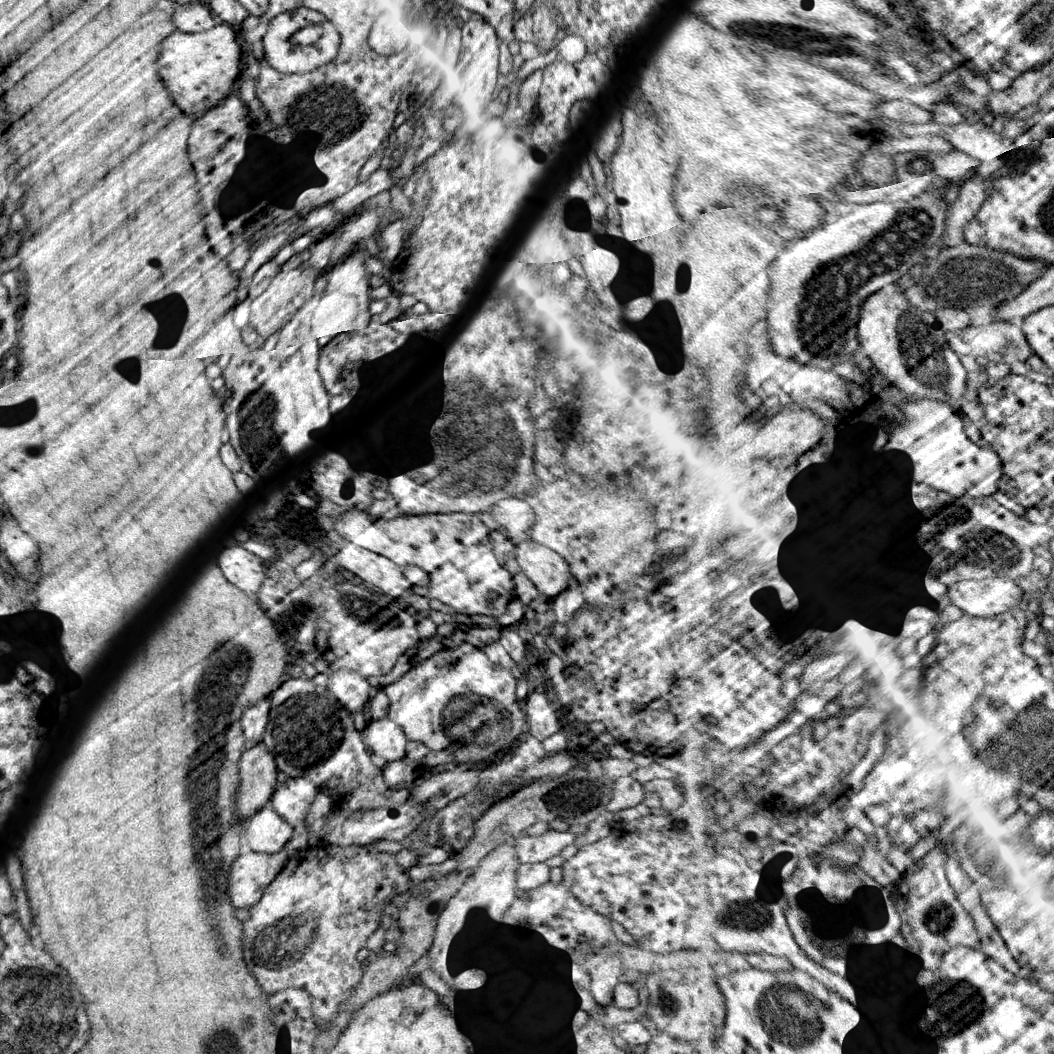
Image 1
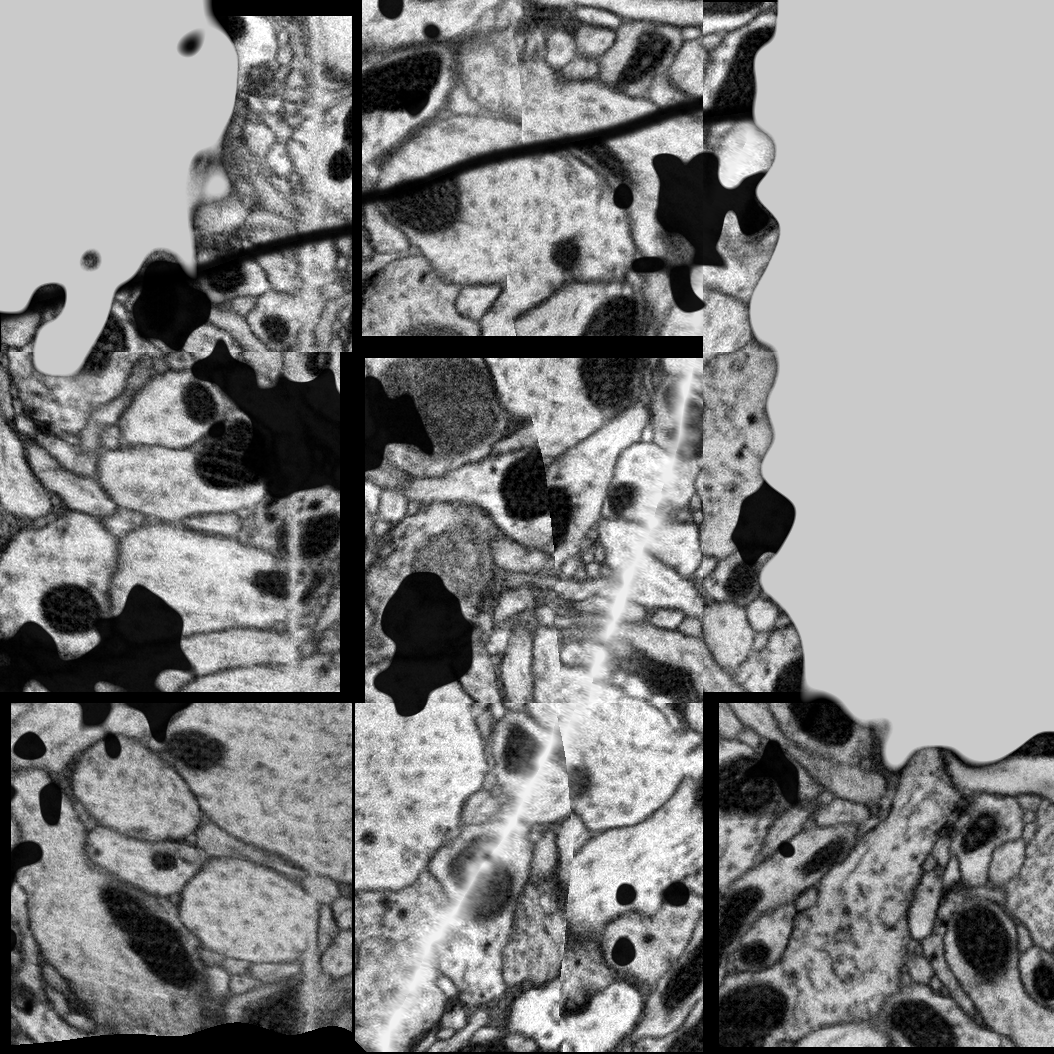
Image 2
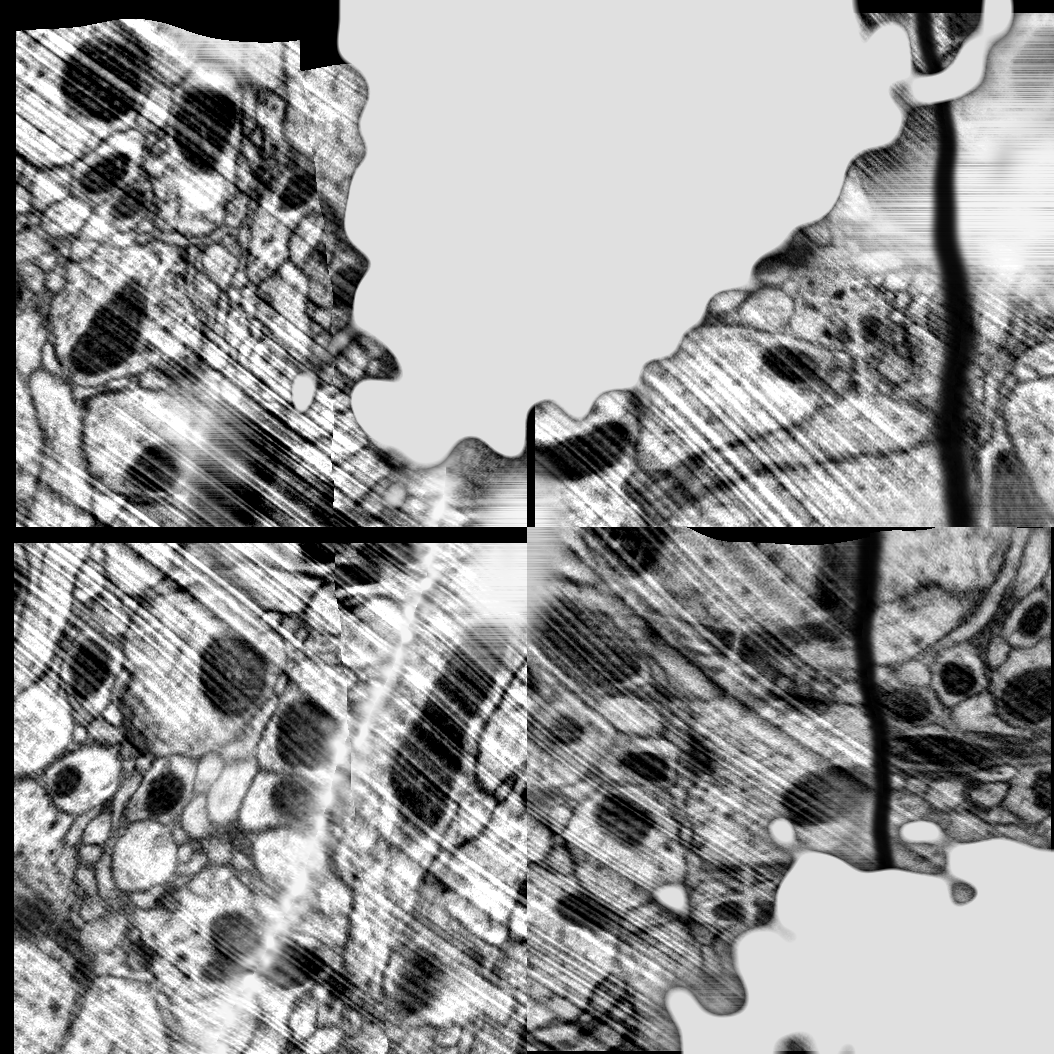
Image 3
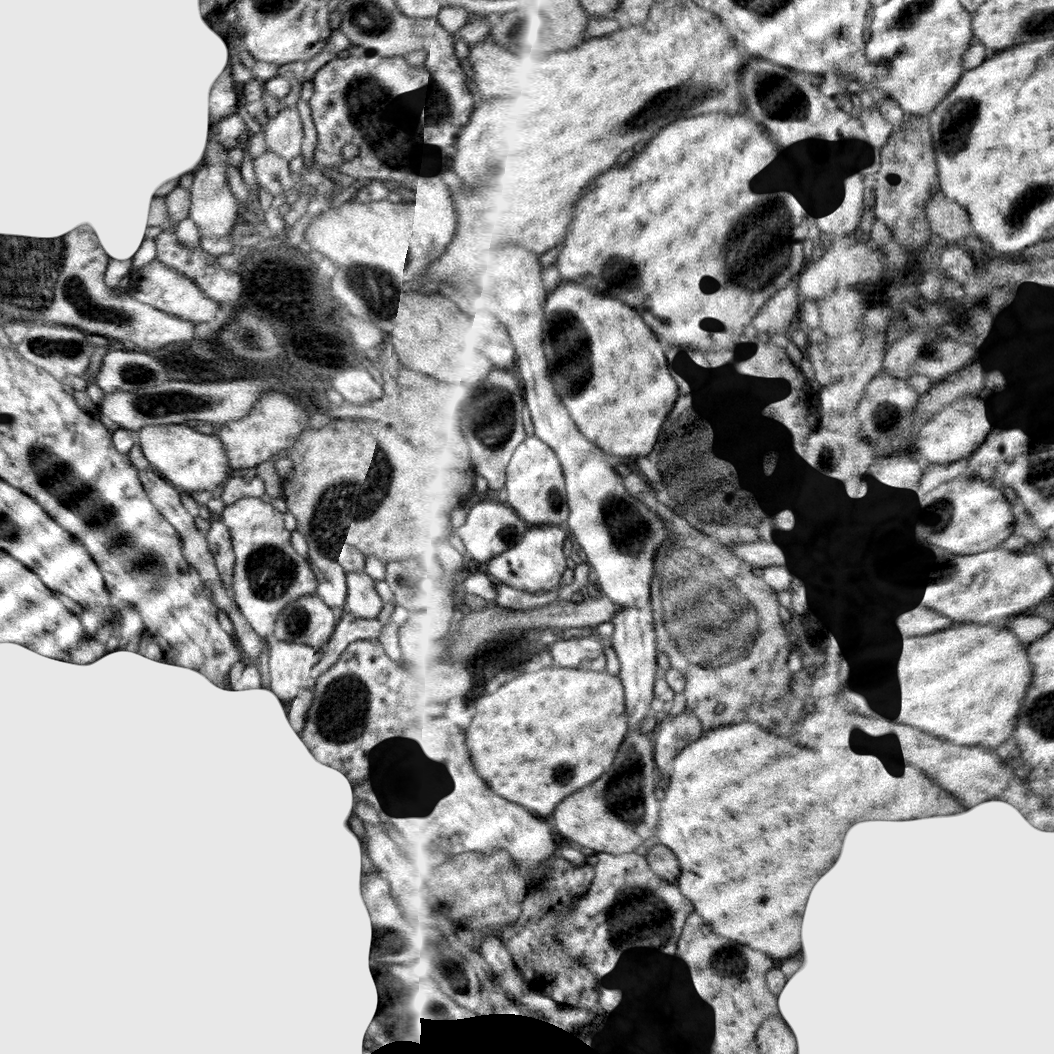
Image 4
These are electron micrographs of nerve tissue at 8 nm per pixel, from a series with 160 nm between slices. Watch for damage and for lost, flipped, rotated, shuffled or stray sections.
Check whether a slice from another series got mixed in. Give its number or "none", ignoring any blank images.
1

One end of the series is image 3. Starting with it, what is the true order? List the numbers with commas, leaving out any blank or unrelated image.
3, 4, 2

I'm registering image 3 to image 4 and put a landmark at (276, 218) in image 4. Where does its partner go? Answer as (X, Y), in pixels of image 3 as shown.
(244, 382)

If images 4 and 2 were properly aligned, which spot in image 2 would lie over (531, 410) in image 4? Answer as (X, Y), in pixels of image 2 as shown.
(647, 411)

